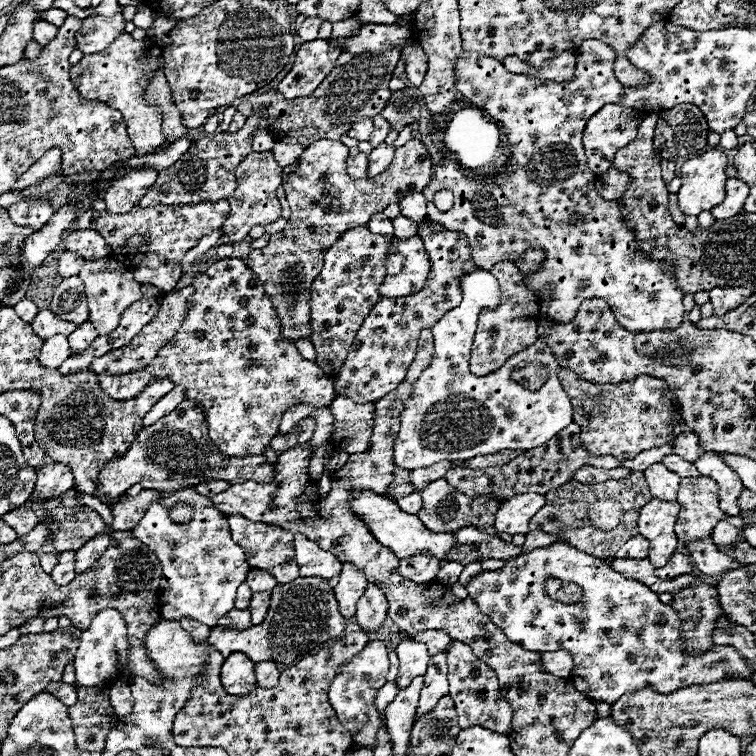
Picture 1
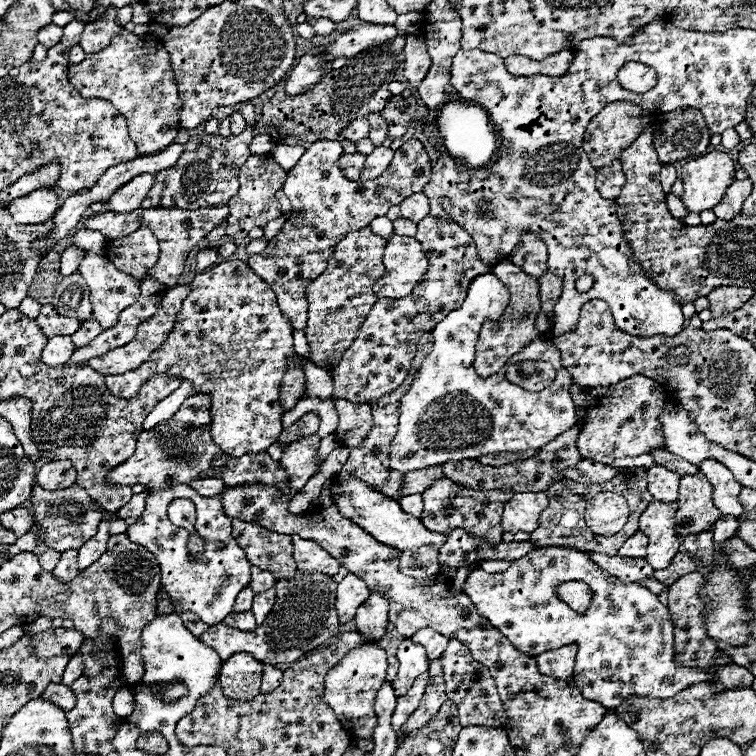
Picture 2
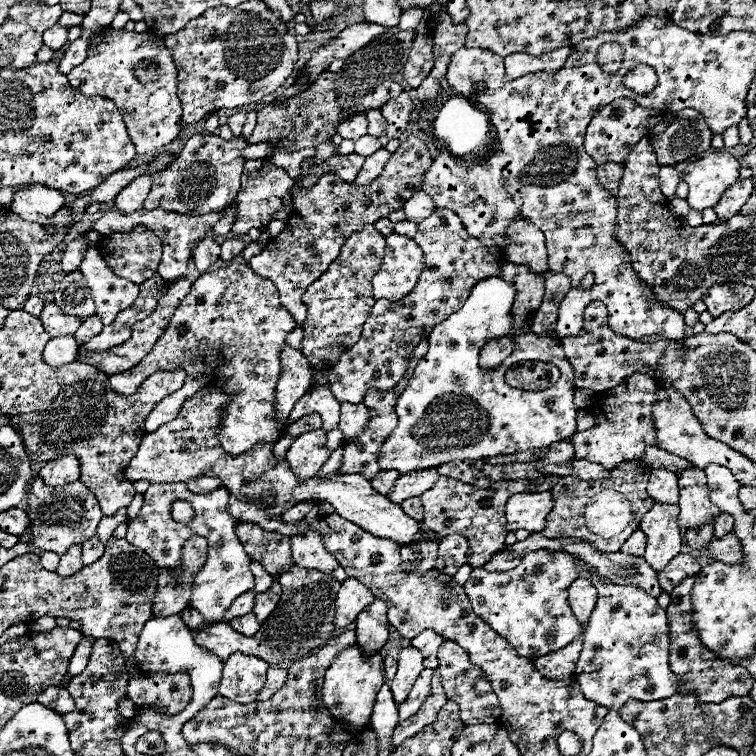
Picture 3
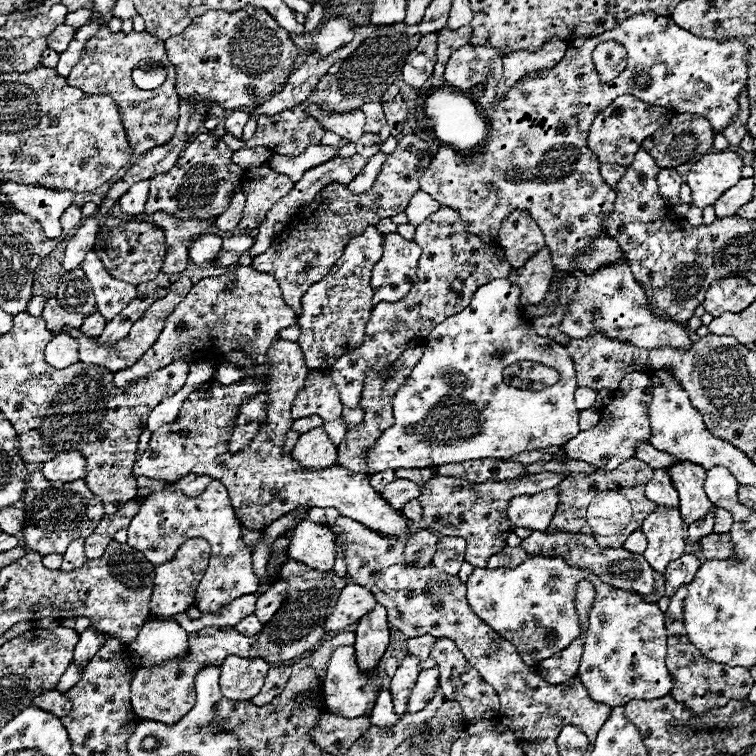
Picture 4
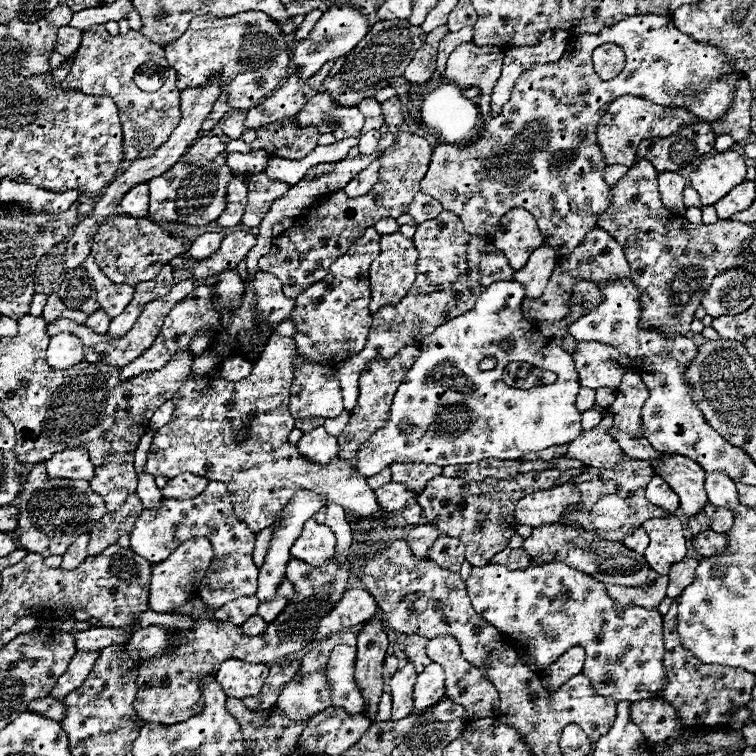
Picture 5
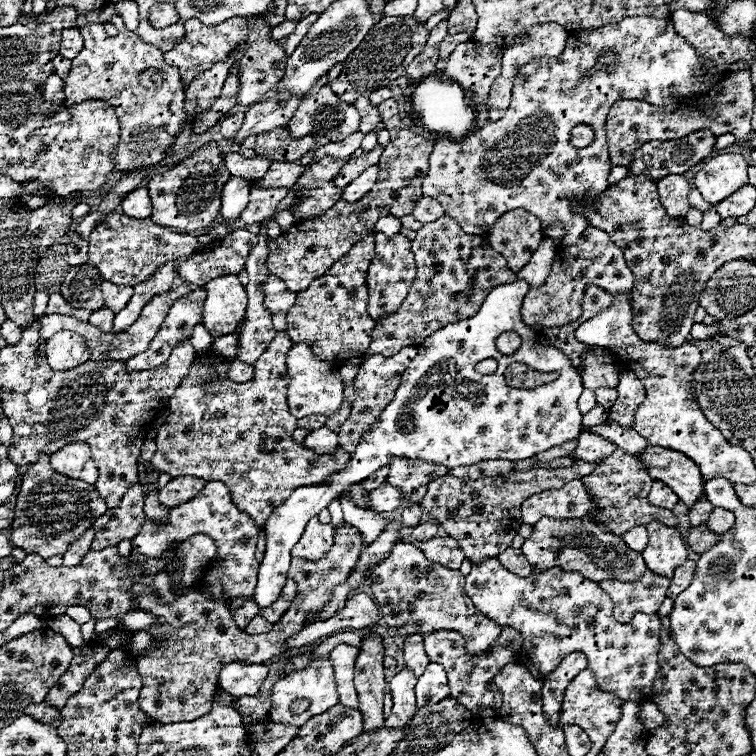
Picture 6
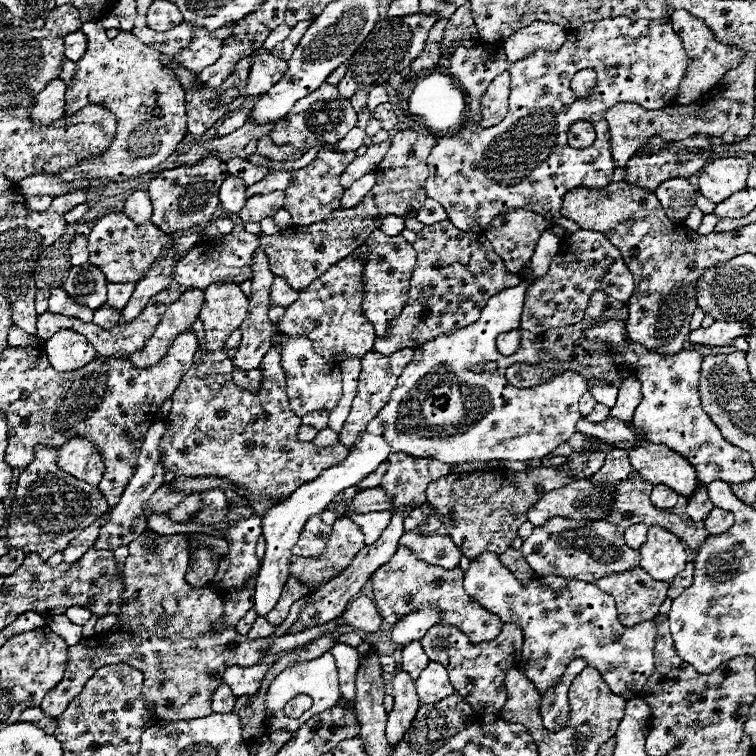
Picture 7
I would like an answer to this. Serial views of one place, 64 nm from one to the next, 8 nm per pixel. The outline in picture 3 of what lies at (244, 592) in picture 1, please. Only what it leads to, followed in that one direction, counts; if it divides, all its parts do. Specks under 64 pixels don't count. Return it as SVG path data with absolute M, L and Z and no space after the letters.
M246 592L246 594L238 596L238 600L234 600L234 604L230 606L228 616L222 616L222 622L230 622L230 620L234 620L238 616L250 614L252 608L254 608L254 596L256 596L256 592Z

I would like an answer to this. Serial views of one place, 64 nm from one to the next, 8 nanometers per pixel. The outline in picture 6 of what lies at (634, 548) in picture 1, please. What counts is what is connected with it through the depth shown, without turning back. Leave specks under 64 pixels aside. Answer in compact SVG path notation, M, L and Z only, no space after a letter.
M634 526L634 528L630 528L630 530L624 534L624 542L626 542L632 550L642 552L642 548L648 544L646 526Z

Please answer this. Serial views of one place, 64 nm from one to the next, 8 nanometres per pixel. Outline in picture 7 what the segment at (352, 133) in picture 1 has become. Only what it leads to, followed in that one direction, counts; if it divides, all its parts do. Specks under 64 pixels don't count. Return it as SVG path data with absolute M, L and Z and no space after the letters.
M326 82L326 84L322 84L322 88L314 90L310 96L298 100L294 104L294 108L290 110L288 118L282 120L280 124L276 124L268 136L278 146L296 146L302 152L308 152L316 144L328 144L328 146L338 144L354 126L356 126L354 108L350 106L350 102L346 98L340 96L340 92L334 84Z

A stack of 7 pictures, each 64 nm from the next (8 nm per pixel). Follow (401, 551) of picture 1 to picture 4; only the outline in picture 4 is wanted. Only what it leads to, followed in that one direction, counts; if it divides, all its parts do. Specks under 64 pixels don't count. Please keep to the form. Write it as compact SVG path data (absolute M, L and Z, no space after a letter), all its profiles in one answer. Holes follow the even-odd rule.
M282 338L272 344L267 356L268 362L272 366L268 376L254 374L248 380L240 380L240 382L234 382L230 386L224 386L218 380L208 380L208 382L200 384L192 394L188 394L188 398L184 400L184 404L178 412L178 418L170 424L160 426L152 434L148 450L134 464L134 476L148 476L148 478L158 478L158 480L170 482L170 480L178 480L178 476L186 476L186 472L190 472L190 474L204 474L204 476L210 476L214 480L222 480L222 484L226 484L226 488L230 492L232 508L234 508L238 520L244 524L244 528L250 528L250 530L264 530L274 520L278 520L286 512L294 510L294 506L310 504L310 506L320 506L320 508L334 506L334 508L340 510L342 516L352 518L352 520L364 524L366 528L382 532L382 534L392 534L392 536L406 534L408 532L408 520L398 510L390 508L378 496L378 492L374 492L374 488L370 488L368 474L348 472L340 464L334 464L330 468L322 468L320 472L318 470L306 470L298 464L298 460L294 460L290 456L290 452L288 454L282 452L286 434L290 432L292 422L294 422L294 418L290 416L290 404L294 402L294 396L302 390L302 384L304 384L304 378L306 378L306 364L304 364L300 346L296 342L282 340ZM260 392L268 394L268 398L266 398L268 412L266 412L266 420L264 420L266 426L262 426L258 430L258 436L254 436L254 440L246 448L242 448L240 452L230 452L228 440L230 440L230 434L234 430L240 406L246 400L256 398Z

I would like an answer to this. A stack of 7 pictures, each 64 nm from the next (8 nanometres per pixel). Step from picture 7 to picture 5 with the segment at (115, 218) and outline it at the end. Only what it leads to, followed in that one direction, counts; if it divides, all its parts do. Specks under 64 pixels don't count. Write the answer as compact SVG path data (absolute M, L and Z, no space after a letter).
M112 216L98 228L92 236L92 258L100 270L114 280L116 284L140 284L152 280L164 264L172 258L186 254L192 248L192 240L184 236L174 236L172 232L160 228L148 218L130 218L130 216Z

